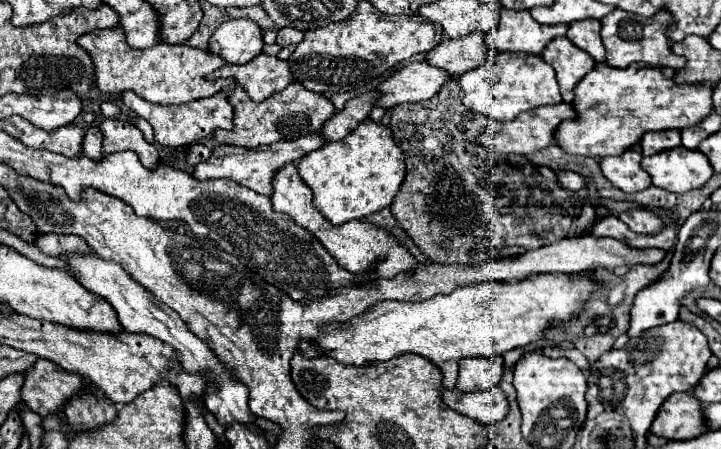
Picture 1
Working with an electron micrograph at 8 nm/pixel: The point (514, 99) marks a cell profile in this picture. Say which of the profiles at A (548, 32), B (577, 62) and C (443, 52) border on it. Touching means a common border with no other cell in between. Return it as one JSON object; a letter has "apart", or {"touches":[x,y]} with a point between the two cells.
{"A":{"touches":[514,51]},"B":{"touches":[555,75]},"C":{"touches":[477,66]}}

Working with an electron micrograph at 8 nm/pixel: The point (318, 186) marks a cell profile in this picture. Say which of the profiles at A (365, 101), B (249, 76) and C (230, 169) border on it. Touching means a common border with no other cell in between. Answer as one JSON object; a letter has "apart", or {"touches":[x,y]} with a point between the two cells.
{"A":{"touches":[349,132]},"B":"apart","C":{"touches":[311,151]}}

